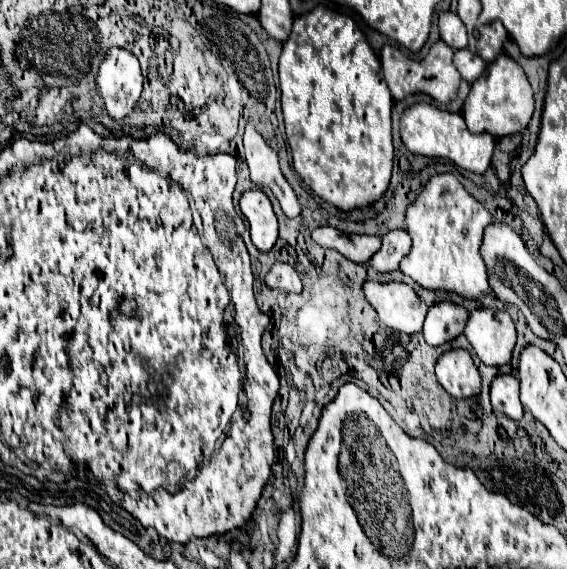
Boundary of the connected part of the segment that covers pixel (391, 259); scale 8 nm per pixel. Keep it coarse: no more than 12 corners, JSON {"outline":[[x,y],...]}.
{"outline":[[391,230],[383,246],[373,254],[377,272],[395,272],[411,236],[405,230]]}

